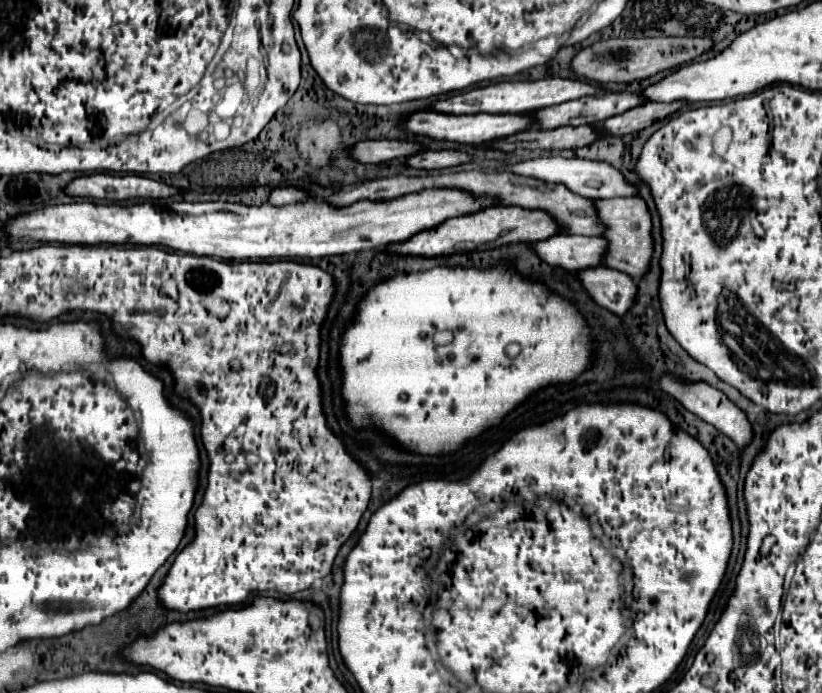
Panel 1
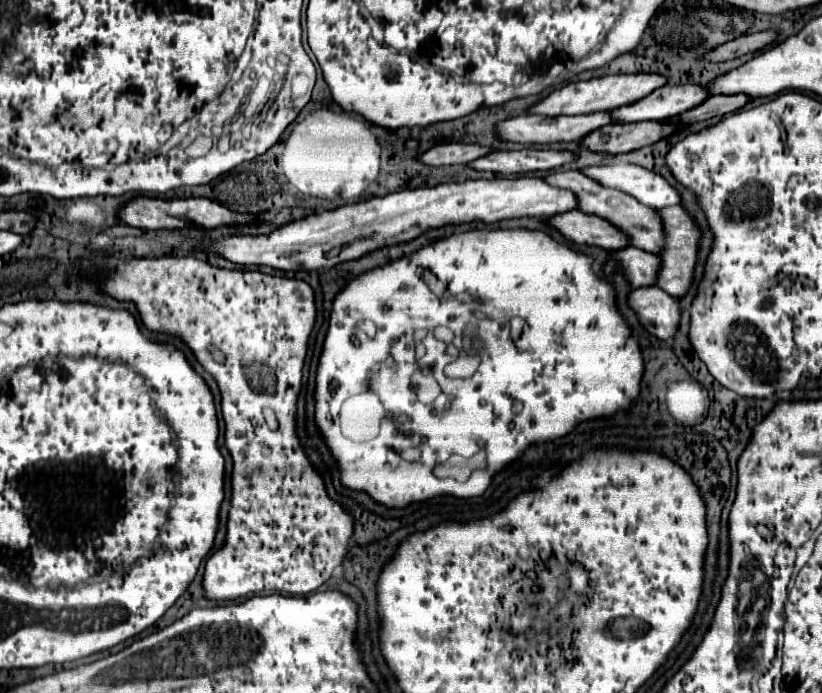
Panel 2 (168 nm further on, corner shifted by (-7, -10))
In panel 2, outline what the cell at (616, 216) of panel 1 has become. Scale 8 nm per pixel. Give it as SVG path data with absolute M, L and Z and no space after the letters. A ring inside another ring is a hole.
M670 206L670 208L660 208L658 216L664 226L664 240L662 248L658 252L660 258L660 268L656 274L656 286L668 292L670 296L682 296L688 290L688 284L692 282L692 268L696 262L696 252L698 252L698 238L700 232L696 230L692 218L682 206Z

